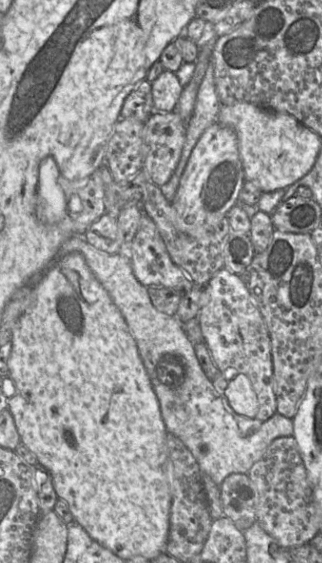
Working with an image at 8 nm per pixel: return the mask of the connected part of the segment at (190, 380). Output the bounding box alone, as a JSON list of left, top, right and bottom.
[49,236,293,486]

